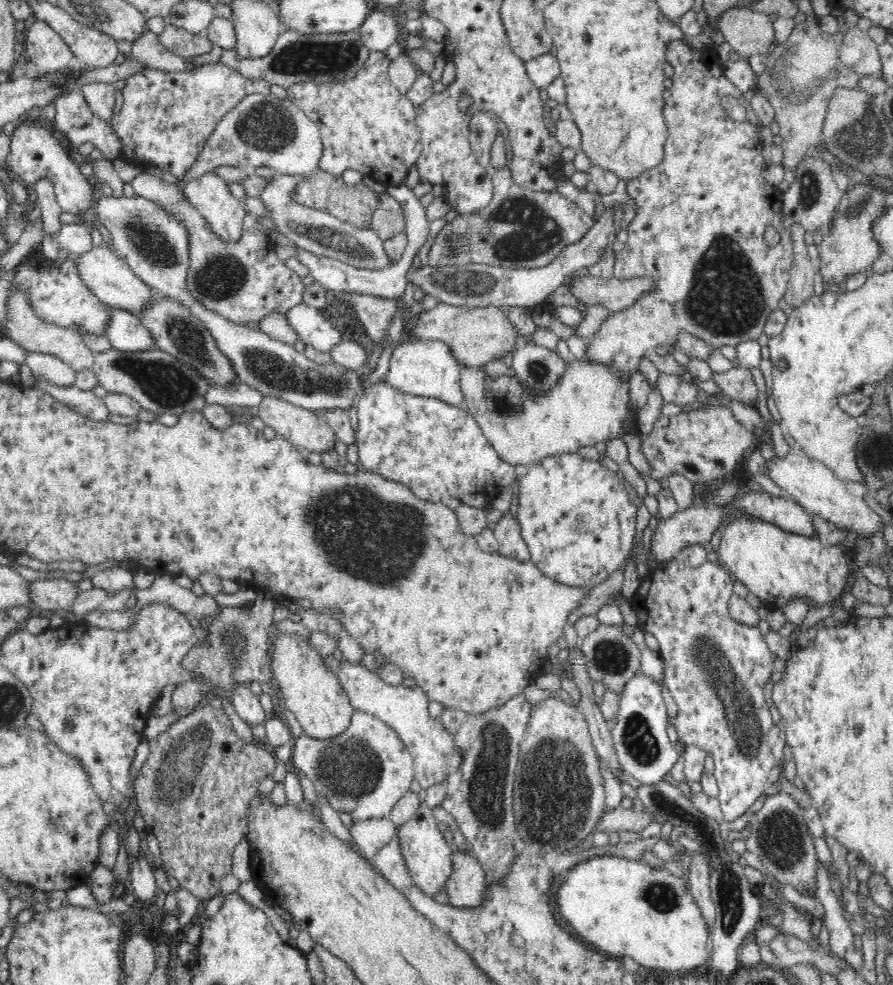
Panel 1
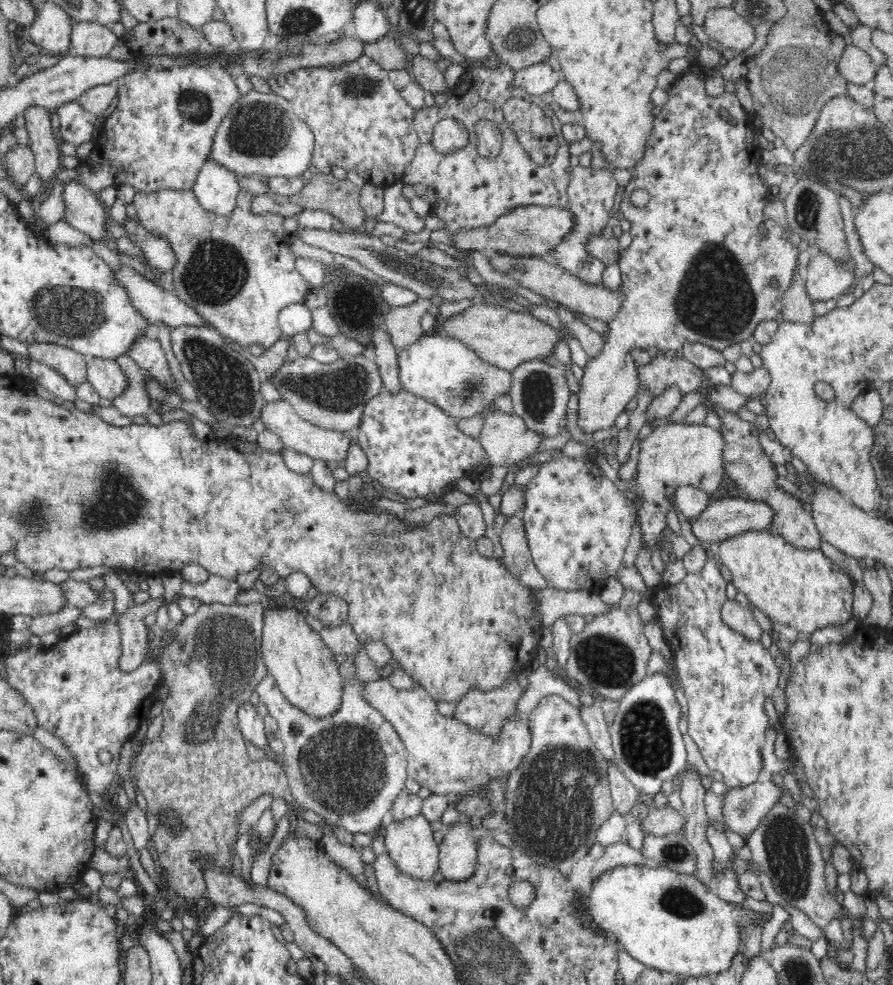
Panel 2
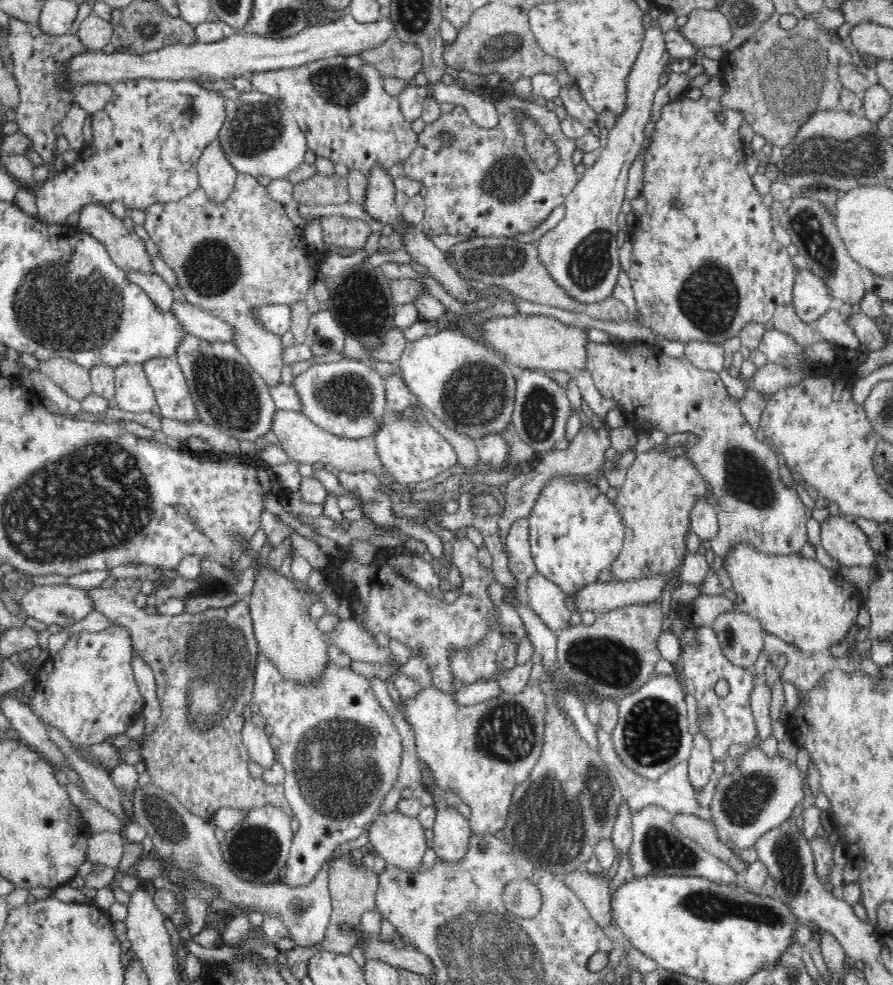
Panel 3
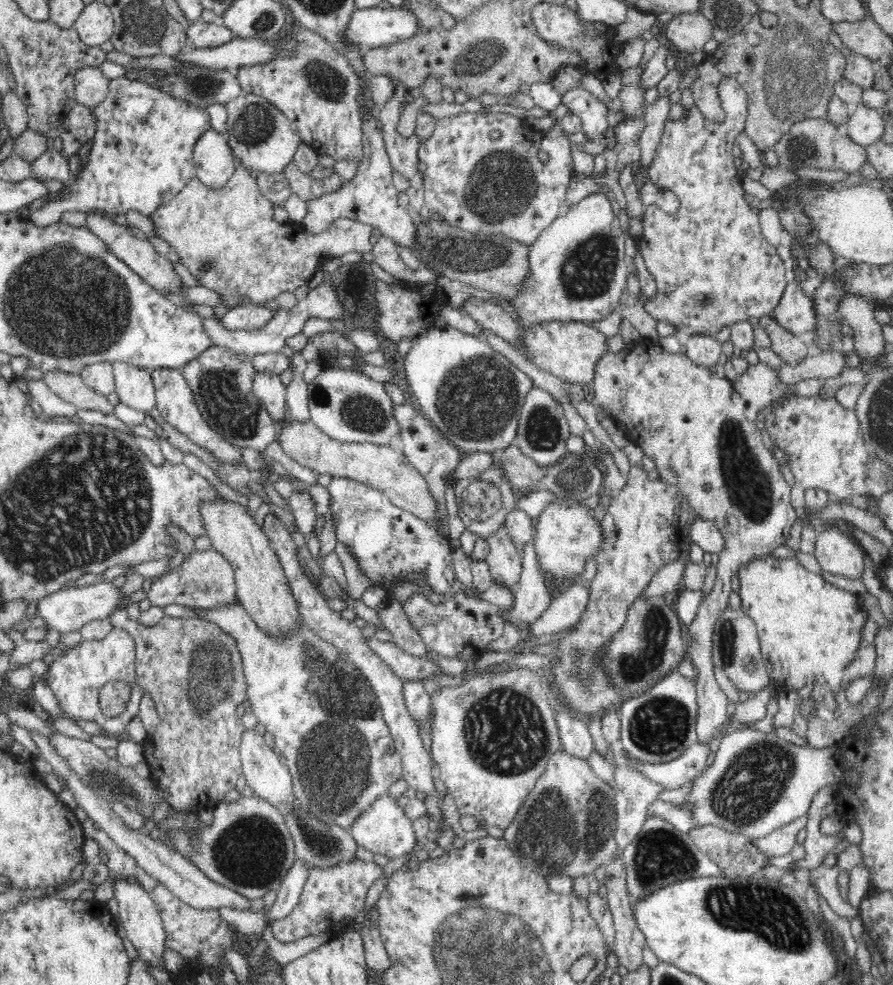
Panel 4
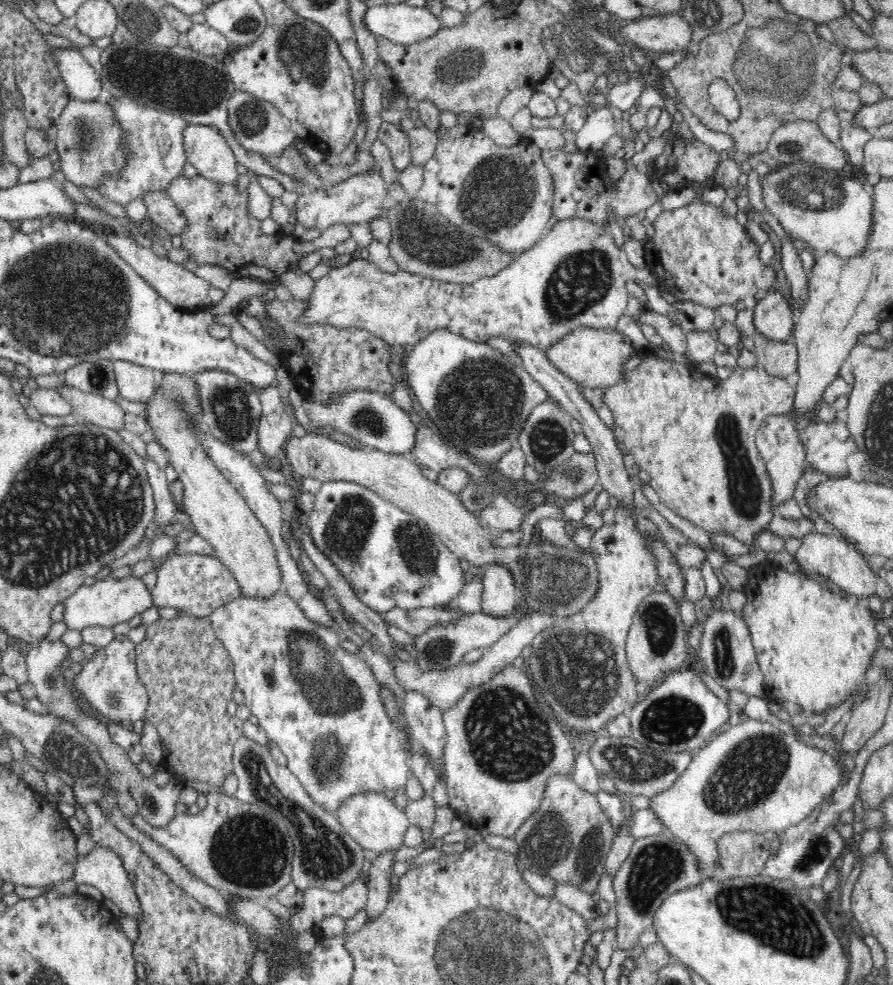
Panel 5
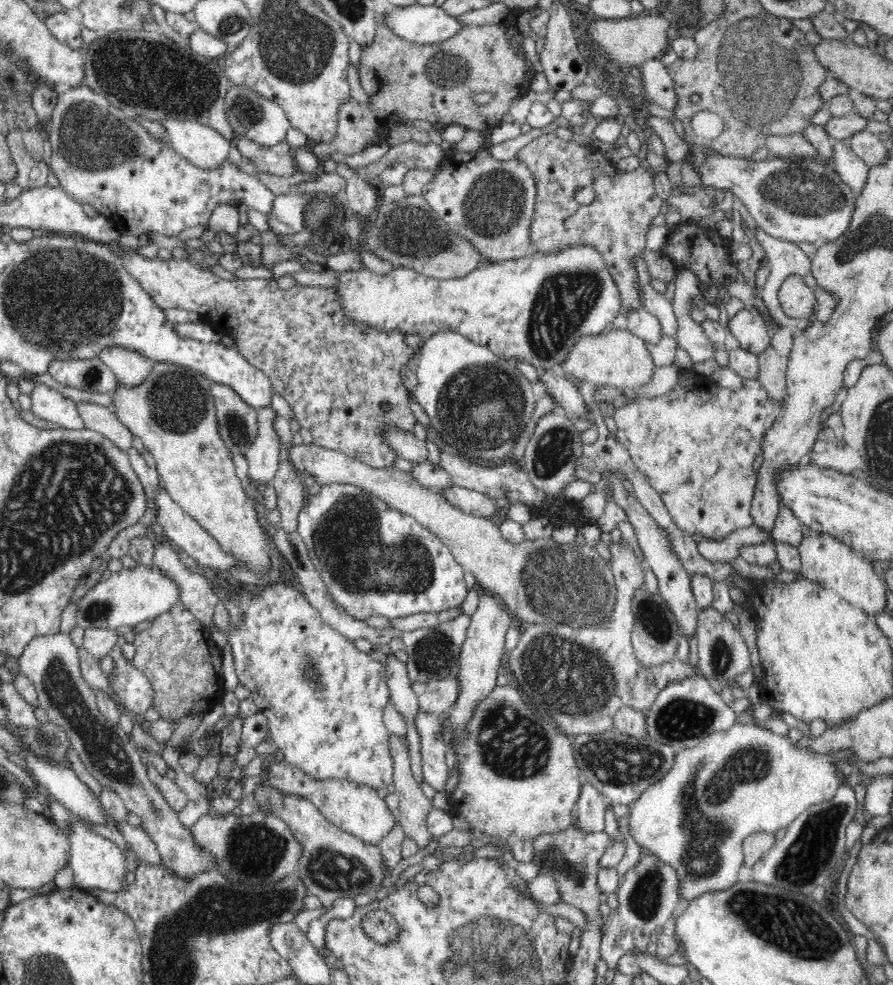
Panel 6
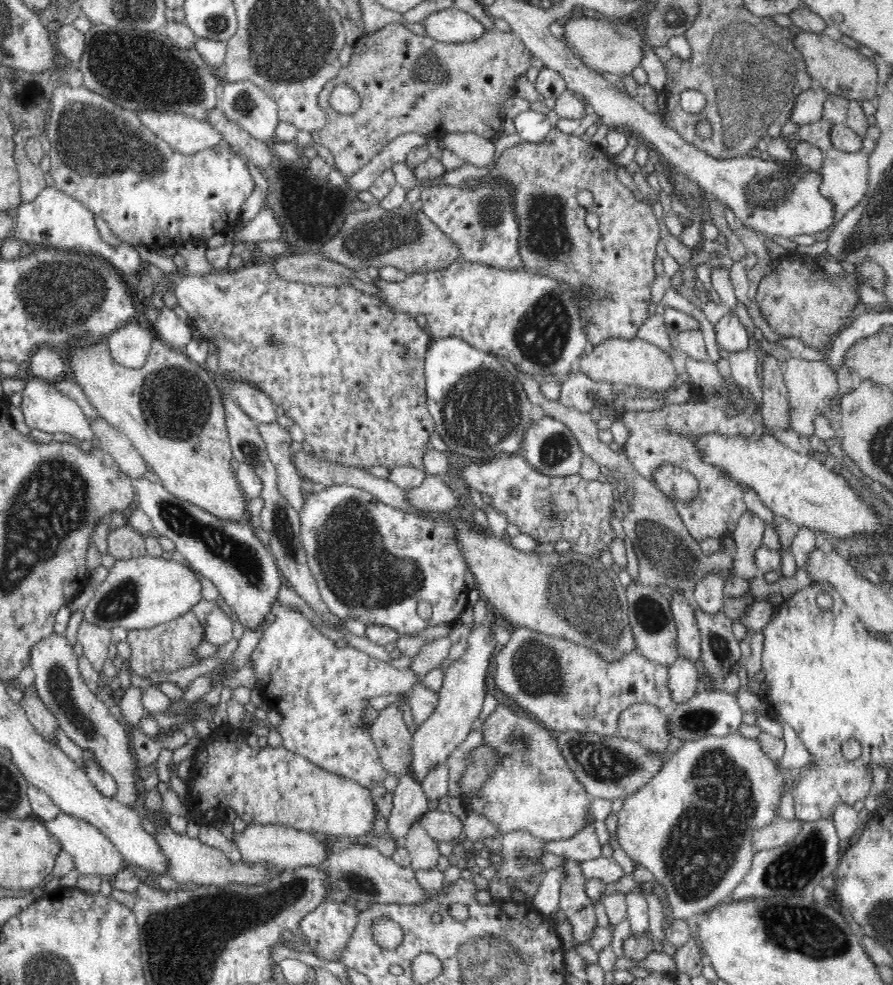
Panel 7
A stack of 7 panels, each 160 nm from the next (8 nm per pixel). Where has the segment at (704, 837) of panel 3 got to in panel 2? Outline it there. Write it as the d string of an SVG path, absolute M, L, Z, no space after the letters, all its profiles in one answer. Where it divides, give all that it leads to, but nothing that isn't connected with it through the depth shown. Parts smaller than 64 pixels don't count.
M650 807L646 817L641 820L641 830L654 836L664 836L670 833L679 834L682 829L684 832L683 826L685 822L684 813L678 812L672 807Z

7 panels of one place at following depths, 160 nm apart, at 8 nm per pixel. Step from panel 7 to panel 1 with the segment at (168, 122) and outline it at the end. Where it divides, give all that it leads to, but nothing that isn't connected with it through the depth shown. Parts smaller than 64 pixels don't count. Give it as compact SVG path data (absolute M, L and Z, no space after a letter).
M214 172L206 173L200 178L186 182L183 193L192 206L205 218L216 237L226 243L236 243L243 236L242 224L245 216L243 203L237 200L228 190L228 183Z

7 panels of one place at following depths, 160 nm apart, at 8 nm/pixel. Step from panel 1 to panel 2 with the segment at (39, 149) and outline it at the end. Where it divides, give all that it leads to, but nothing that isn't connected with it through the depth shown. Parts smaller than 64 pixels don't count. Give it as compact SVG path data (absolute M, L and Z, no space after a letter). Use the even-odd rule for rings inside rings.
M16 143L2 159L7 177L22 188L35 172L35 158L30 144ZM68 181L63 186L65 220L77 231L85 232L93 240L102 242L106 234L106 208L99 194L76 181Z

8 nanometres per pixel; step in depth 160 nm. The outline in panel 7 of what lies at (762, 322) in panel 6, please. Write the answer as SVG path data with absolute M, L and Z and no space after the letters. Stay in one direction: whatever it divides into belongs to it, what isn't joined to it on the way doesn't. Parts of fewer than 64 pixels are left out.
M725 314L716 324L716 342L719 349L744 352L750 348L750 335L737 315Z

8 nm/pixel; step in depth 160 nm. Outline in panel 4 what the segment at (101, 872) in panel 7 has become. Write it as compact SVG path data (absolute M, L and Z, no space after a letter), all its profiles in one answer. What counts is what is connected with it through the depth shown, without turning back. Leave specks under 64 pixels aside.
M120 878L114 884L112 901L115 900L118 902L120 911L118 922L126 929L127 938L138 951L139 959L153 967L164 966L166 932L162 918L150 895L138 882Z

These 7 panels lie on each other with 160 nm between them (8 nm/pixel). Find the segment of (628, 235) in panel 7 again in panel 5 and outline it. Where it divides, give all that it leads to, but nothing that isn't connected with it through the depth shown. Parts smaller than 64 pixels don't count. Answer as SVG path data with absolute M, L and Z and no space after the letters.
M560 148L541 150L542 161L546 165L546 168L552 173L552 185L554 185L554 198L552 198L552 222L569 219L572 217L586 217L602 227L608 228L610 224L615 224L612 221L606 224L606 210L611 210L613 216L617 218L625 216L634 216L637 212L642 212L648 207L652 206L654 202L658 200L656 192L652 188L652 177L645 173L644 169L637 167L635 169L632 165L628 165L626 172L623 174L619 183L615 185L608 177L606 164L604 159L598 152L592 151L580 151L572 148Z

